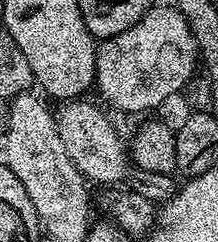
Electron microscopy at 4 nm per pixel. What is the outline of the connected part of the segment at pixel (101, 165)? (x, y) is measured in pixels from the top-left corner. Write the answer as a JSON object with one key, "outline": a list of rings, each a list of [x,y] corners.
{"outline":[[[80,98],[74,101],[64,103],[59,112],[56,111],[56,124],[61,142],[64,143],[66,153],[72,158],[74,165],[81,170],[84,177],[90,183],[95,184],[117,184],[123,181],[131,171],[131,163],[126,143],[122,142],[116,128],[112,122],[105,116],[104,112],[97,106],[89,103],[88,99]]]}

